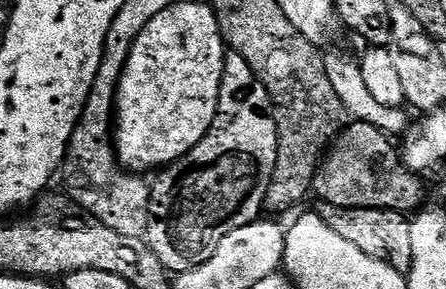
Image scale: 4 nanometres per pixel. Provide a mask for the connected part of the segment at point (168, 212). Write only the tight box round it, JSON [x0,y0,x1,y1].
[146,50,278,273]

